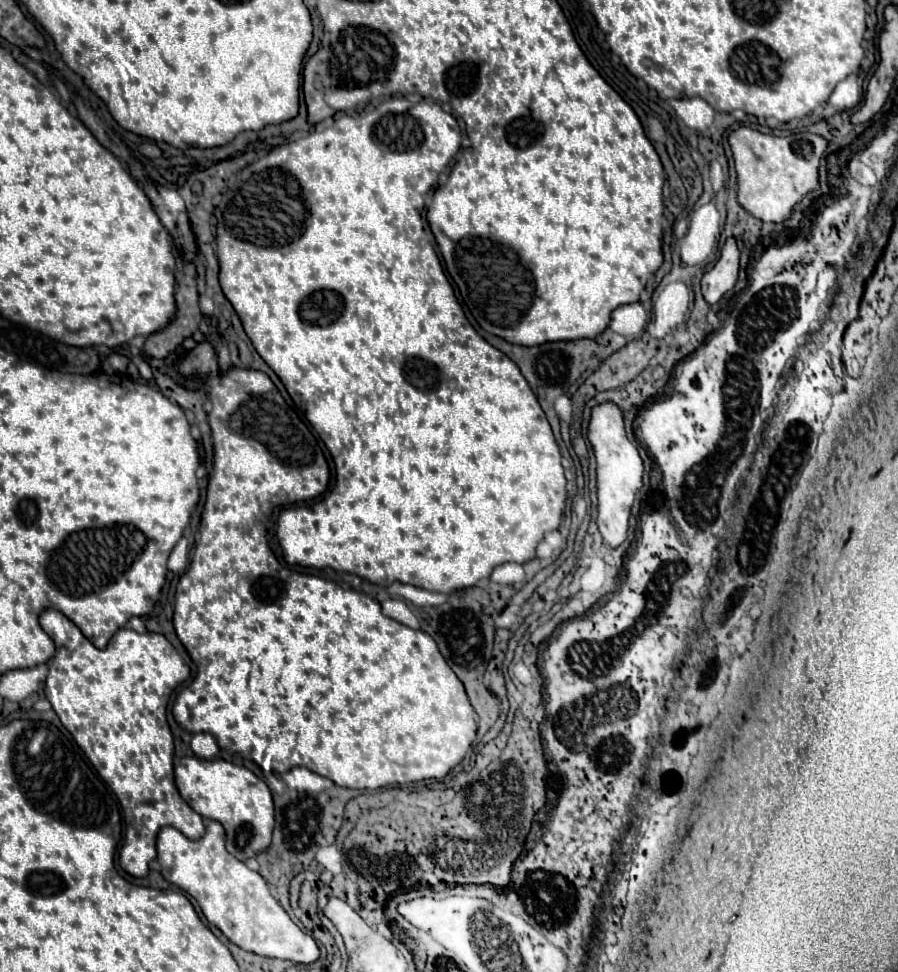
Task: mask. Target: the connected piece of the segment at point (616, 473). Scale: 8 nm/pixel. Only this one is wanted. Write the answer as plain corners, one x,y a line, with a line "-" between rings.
606,402
592,410
592,420
588,428
588,440
596,456
596,476
598,476
598,530
608,548
618,548
626,540
630,508
634,504
636,492
642,488
642,458
638,450
630,444
624,430
624,416
618,406

